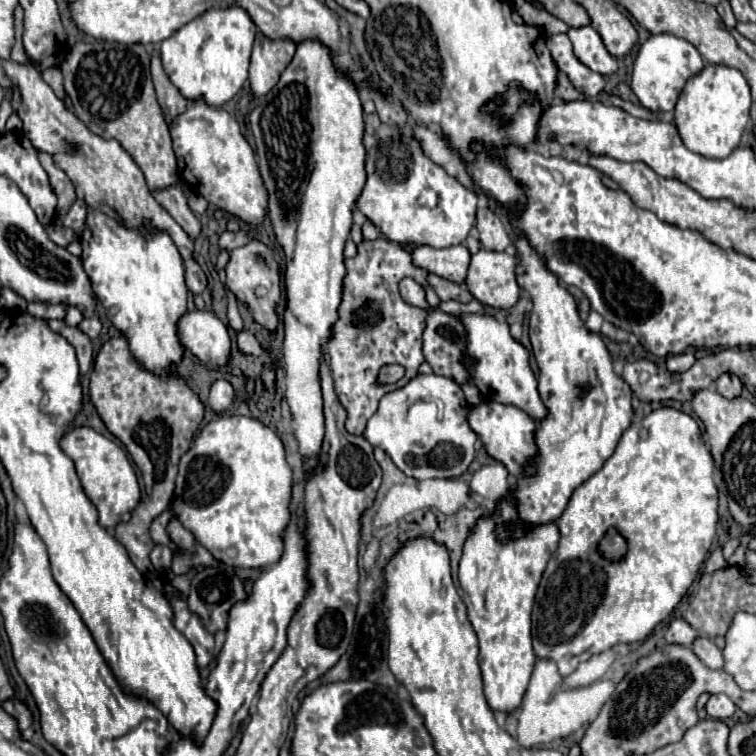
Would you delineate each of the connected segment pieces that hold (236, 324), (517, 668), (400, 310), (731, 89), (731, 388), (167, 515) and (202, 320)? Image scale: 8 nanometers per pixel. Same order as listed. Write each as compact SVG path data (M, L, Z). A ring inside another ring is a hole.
M225 288L225 291L226 298L228 301L228 310L227 310L228 325L236 332L240 332L244 329L244 326L243 319L238 310L237 299L228 288Z
M501 498L497 502L495 512L489 518L477 520L471 536L465 542L463 556L459 562L459 584L463 590L463 602L467 604L469 622L479 640L479 662L483 668L485 698L493 712L505 712L505 714L511 714L513 710L519 708L535 666L535 654L531 648L531 608L533 608L533 598L541 574L551 558L551 552L557 550L557 542L559 542L559 530L555 522L545 526L535 526L533 530L527 532L525 538L511 540L507 532L507 524L515 520L517 520L515 508L505 498Z
M379 236L377 240L363 240L357 246L357 256L345 260L347 276L343 280L343 302L339 306L339 320L335 324L335 334L325 346L325 356L329 362L331 376L335 380L335 392L343 408L347 410L345 428L361 436L367 420L375 414L383 394L405 386L417 368L425 362L421 352L421 332L425 328L425 312L401 300L397 284L405 276L417 280L425 292L431 308L439 306L439 296L427 284L427 272L413 266L411 254L397 242ZM383 364L401 364L405 376L391 386L377 384L377 372Z
M707 64L683 86L675 106L675 126L689 150L707 158L727 158L741 142L741 134L749 122L749 108L751 88L747 78L737 68Z
M721 374L721 376L717 378L717 382L715 382L715 388L717 388L717 392L719 392L721 396L725 396L725 398L735 398L735 396L741 394L743 384L741 384L741 380L739 380L735 374Z
M165 510L163 514L159 514L153 524L151 524L151 538L155 544L163 544L163 546L169 546L171 544L171 538L167 534L167 524L171 522L173 514L169 510Z
M207 310L185 312L177 322L179 342L201 362L221 366L229 358L231 340L225 324Z

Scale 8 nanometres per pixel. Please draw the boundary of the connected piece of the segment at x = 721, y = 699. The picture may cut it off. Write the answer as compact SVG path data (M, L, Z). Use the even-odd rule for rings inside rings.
M713 694L713 696L709 698L705 710L707 710L707 714L709 714L711 718L729 720L729 718L733 716L733 712L735 712L735 704L733 704L733 700L731 700L729 696L725 696L725 694Z

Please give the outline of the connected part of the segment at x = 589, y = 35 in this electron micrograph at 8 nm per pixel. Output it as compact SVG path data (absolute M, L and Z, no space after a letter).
M583 26L583 28L577 28L577 30L571 28L567 32L567 36L573 42L575 56L585 66L589 66L591 70L595 70L595 72L599 72L603 76L609 76L609 74L617 72L619 60L609 54L609 50L603 46L601 36L591 26Z

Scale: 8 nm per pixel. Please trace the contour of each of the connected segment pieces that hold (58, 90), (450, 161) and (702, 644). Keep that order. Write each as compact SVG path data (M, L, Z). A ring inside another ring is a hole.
M55 66L55 68L48 68L47 70L44 70L41 75L45 82L54 89L57 97L64 100L65 91L63 87L63 76L59 67Z
M419 124L415 128L415 138L421 142L423 146L423 152L435 162L435 164L441 164L447 174L451 174L453 178L457 178L461 184L465 186L471 186L471 176L465 168L465 164L457 158L457 154L447 146L447 142L441 138L441 134L433 128L427 128L423 124Z
M697 638L693 642L693 652L699 656L701 662L705 662L709 668L719 670L723 668L723 654L721 650L709 640L709 638Z

